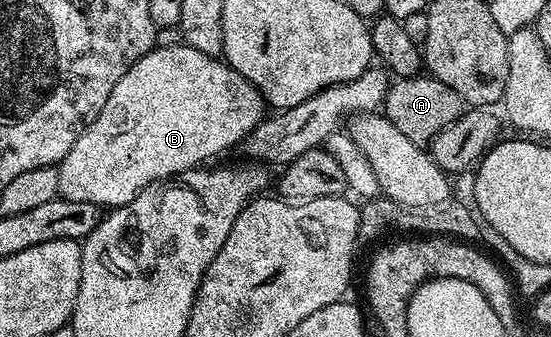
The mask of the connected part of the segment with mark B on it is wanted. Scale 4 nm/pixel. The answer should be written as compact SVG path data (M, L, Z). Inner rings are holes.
M188 44L174 47L155 47L150 52L145 53L136 63L132 63L132 67L128 67L128 71L124 71L120 83L116 83L116 87L112 87L112 95L108 95L108 103L104 103L100 115L96 115L96 119L82 132L80 139L76 139L76 143L72 143L72 151L68 151L68 155L64 155L64 159L57 166L59 194L69 201L92 203L99 207L126 205L132 199L136 199L136 195L144 187L157 181L167 181L168 178L180 175L189 169L205 166L209 162L206 161L209 157L214 157L217 153L232 148L233 145L241 146L250 136L250 132L264 120L267 109L268 106L263 101L258 88L252 83L248 83L248 79L244 79L244 75L231 69L225 60L204 55L204 51L196 51L196 47Z

